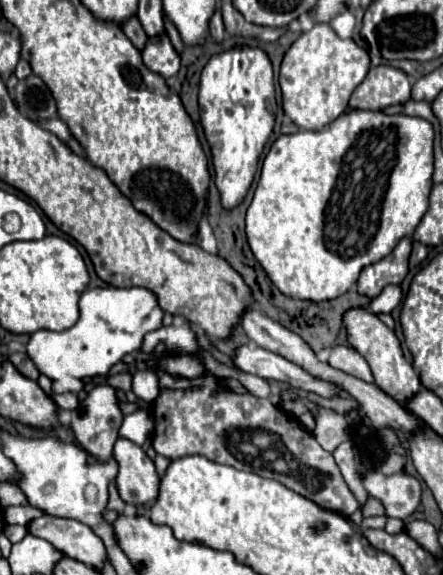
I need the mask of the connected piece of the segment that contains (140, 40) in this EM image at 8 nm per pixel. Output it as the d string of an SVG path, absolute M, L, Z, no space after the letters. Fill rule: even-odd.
M132 17L130 21L126 21L126 23L124 23L122 31L124 31L124 33L126 33L126 37L134 43L134 47L142 51L142 47L144 47L144 45L146 45L146 41L148 41L148 37L146 37L146 33L144 33L144 29L142 29L140 21L138 21L136 17Z

